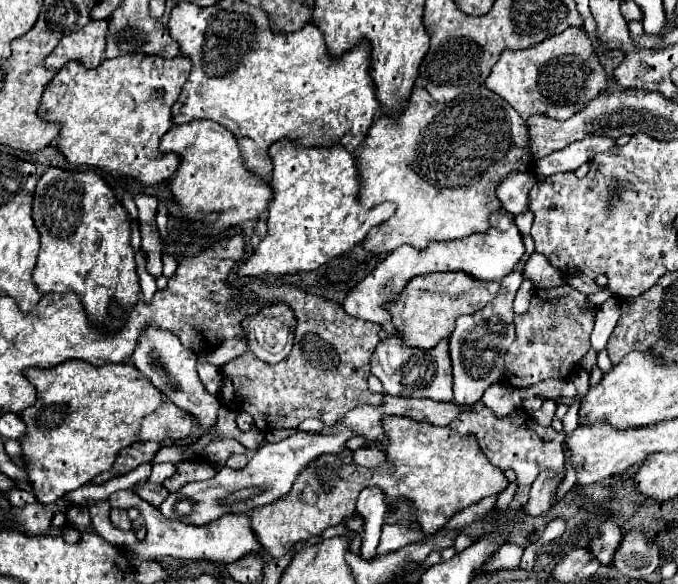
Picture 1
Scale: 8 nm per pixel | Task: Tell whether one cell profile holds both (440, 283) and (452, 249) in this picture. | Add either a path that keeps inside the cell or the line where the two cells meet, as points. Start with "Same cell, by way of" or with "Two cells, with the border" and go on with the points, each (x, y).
Two cells, with the border (402, 294), (411, 280), (422, 275), (461, 271), (477, 277), (479, 280), (484, 280)

